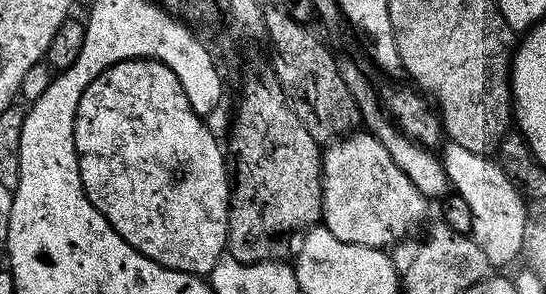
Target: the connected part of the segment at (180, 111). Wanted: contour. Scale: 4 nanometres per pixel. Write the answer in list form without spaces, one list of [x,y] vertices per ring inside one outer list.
[[[135,57],[131,61],[122,61],[97,75],[89,87],[81,95],[81,103],[77,103],[77,115],[73,135],[75,136],[75,150],[79,160],[79,174],[83,190],[87,193],[91,205],[107,220],[109,224],[141,255],[149,260],[156,261],[167,269],[176,269],[182,273],[196,275],[209,275],[215,265],[223,256],[227,247],[227,210],[231,207],[231,181],[229,180],[229,165],[225,160],[225,153],[219,150],[219,141],[211,134],[204,118],[193,111],[177,75],[169,66],[162,65],[160,61],[148,61],[146,57]]]

